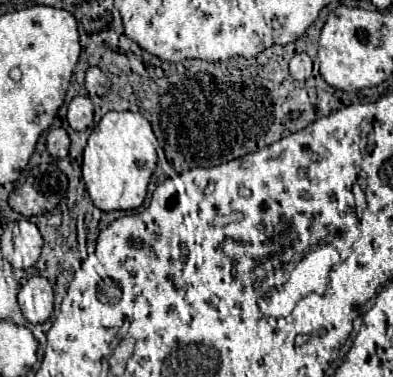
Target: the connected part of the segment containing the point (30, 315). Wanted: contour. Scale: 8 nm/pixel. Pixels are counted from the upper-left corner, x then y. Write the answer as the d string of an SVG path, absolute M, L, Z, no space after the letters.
M42 276L28 278L28 282L18 292L18 304L28 322L42 324L54 309L52 284Z

